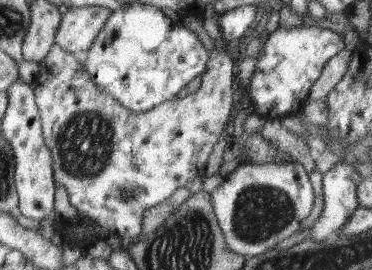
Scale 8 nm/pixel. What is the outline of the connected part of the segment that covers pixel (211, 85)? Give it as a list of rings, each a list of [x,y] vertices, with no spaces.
[[[216,40],[215,48],[209,53],[209,62],[207,62],[207,72],[203,74],[201,86],[193,93],[188,94],[184,99],[175,98],[161,103],[161,106],[155,107],[155,110],[150,110],[149,114],[145,114],[145,120],[129,120],[131,111],[125,109],[111,94],[108,94],[102,88],[99,88],[93,81],[91,75],[85,71],[80,56],[69,53],[55,43],[47,57],[40,62],[41,70],[39,75],[35,77],[32,88],[34,89],[34,99],[38,106],[40,114],[40,122],[42,128],[42,136],[45,144],[50,150],[52,157],[52,169],[54,172],[54,182],[61,184],[69,193],[69,200],[72,206],[75,206],[81,214],[95,220],[99,226],[105,227],[107,230],[116,236],[123,236],[128,241],[135,240],[141,237],[141,224],[146,210],[165,202],[178,188],[190,187],[191,183],[197,178],[198,173],[205,171],[207,158],[212,151],[213,146],[217,144],[219,137],[224,129],[230,126],[230,121],[237,108],[236,104],[236,89],[234,72],[236,66],[234,62],[227,56],[225,49],[228,48],[229,41]]]

